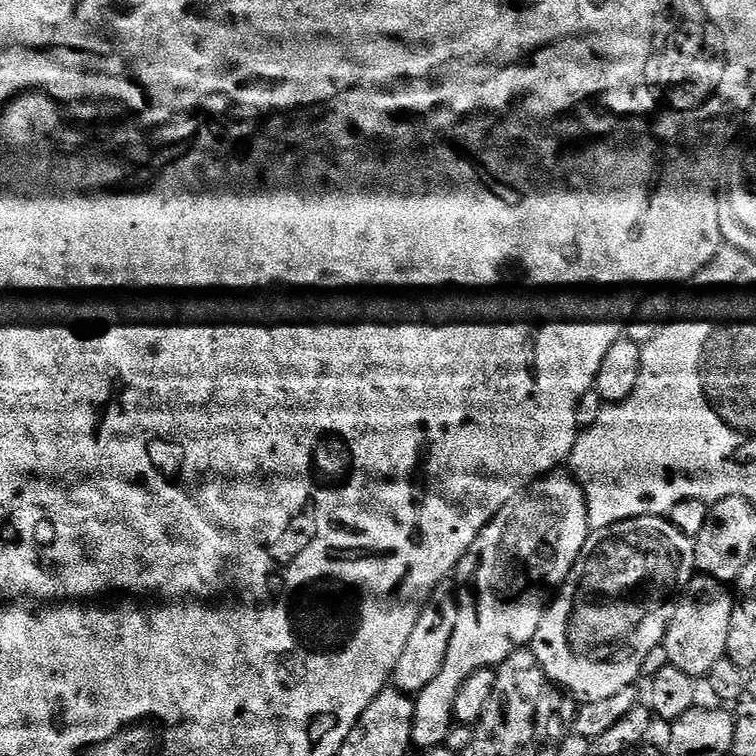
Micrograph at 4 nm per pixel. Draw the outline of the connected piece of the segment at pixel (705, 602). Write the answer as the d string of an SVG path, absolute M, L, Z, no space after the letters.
M693 578L688 581L684 601L672 612L672 617L666 620L662 645L668 655L668 663L673 664L678 670L682 670L687 676L693 678L707 677L714 662L725 659L728 651L728 635L730 634L730 622L732 621L733 597L728 597L728 592L719 580L707 578Z

